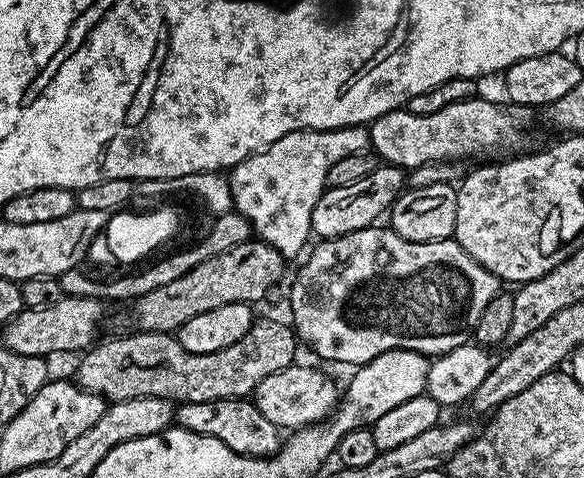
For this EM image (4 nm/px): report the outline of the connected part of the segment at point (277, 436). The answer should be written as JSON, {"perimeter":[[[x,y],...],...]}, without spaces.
{"perimeter":[[[225,398],[207,402],[183,402],[177,407],[176,422],[181,429],[196,432],[200,436],[212,436],[220,440],[232,452],[249,458],[268,458],[278,452],[284,441],[283,431],[268,416],[260,413],[253,401],[246,398]]]}

